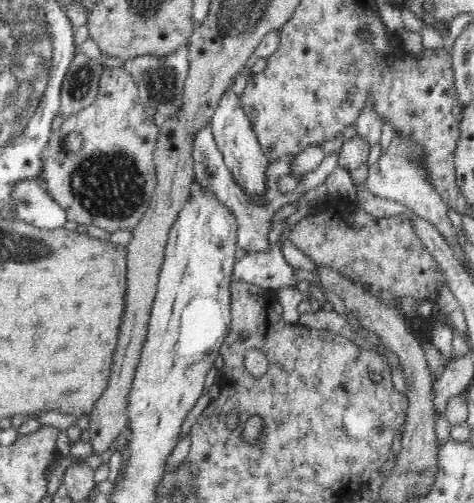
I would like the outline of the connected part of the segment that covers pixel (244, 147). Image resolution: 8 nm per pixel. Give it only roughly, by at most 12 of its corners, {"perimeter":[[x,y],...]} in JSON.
{"perimeter":[[228,89],[209,124],[235,184],[268,195],[270,159]]}

